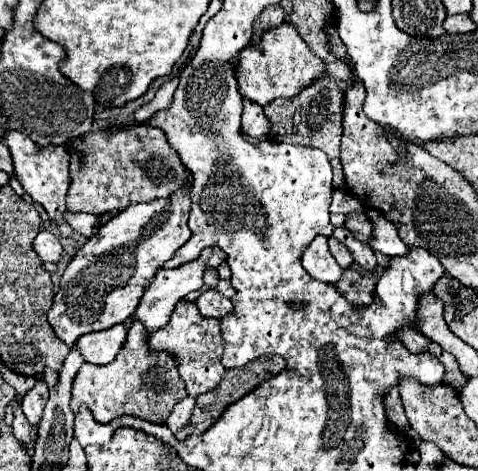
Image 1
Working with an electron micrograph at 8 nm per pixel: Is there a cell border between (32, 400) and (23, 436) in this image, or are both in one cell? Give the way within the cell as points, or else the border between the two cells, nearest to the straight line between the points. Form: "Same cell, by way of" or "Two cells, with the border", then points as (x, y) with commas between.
Two cells, with the border (20, 406), (23, 410), (23, 413), (25, 414), (25, 417), (27, 418), (27, 421), (32, 425), (38, 424)

